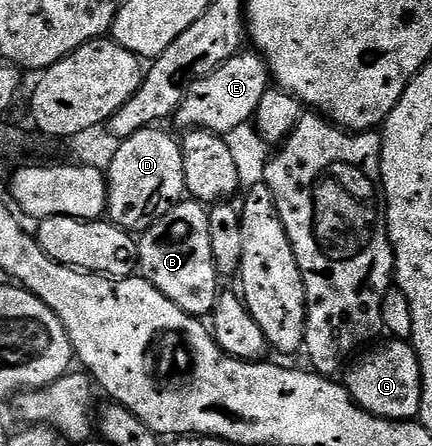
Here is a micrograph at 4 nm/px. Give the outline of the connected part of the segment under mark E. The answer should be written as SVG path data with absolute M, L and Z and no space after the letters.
M244 50L187 88L181 105L175 110L173 123L182 129L212 131L225 136L242 123L250 124L254 120L255 110L268 88L267 62L254 50Z

